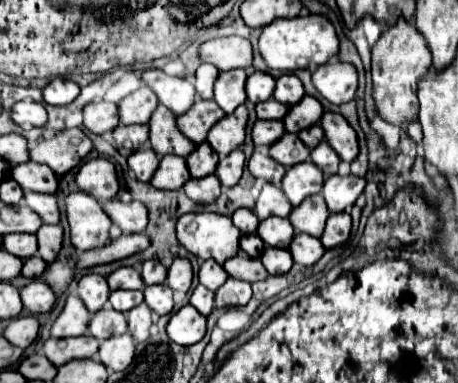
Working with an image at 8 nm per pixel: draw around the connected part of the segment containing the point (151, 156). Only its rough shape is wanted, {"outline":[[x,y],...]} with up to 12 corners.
{"outline":[[141,149],[127,159],[135,179],[149,181],[159,157],[153,149]]}

